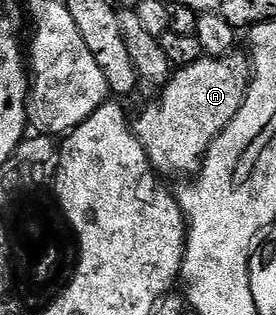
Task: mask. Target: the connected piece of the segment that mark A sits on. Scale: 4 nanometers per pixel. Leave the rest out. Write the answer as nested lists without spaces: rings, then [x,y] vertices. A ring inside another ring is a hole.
[[[229,53],[223,57],[201,57],[190,65],[179,68],[172,80],[164,86],[160,99],[152,103],[140,116],[134,119],[136,139],[144,146],[148,160],[161,176],[189,175],[195,176],[200,170],[210,145],[234,121],[238,109],[242,109],[244,98],[248,95],[250,82],[250,59],[247,54]]]

